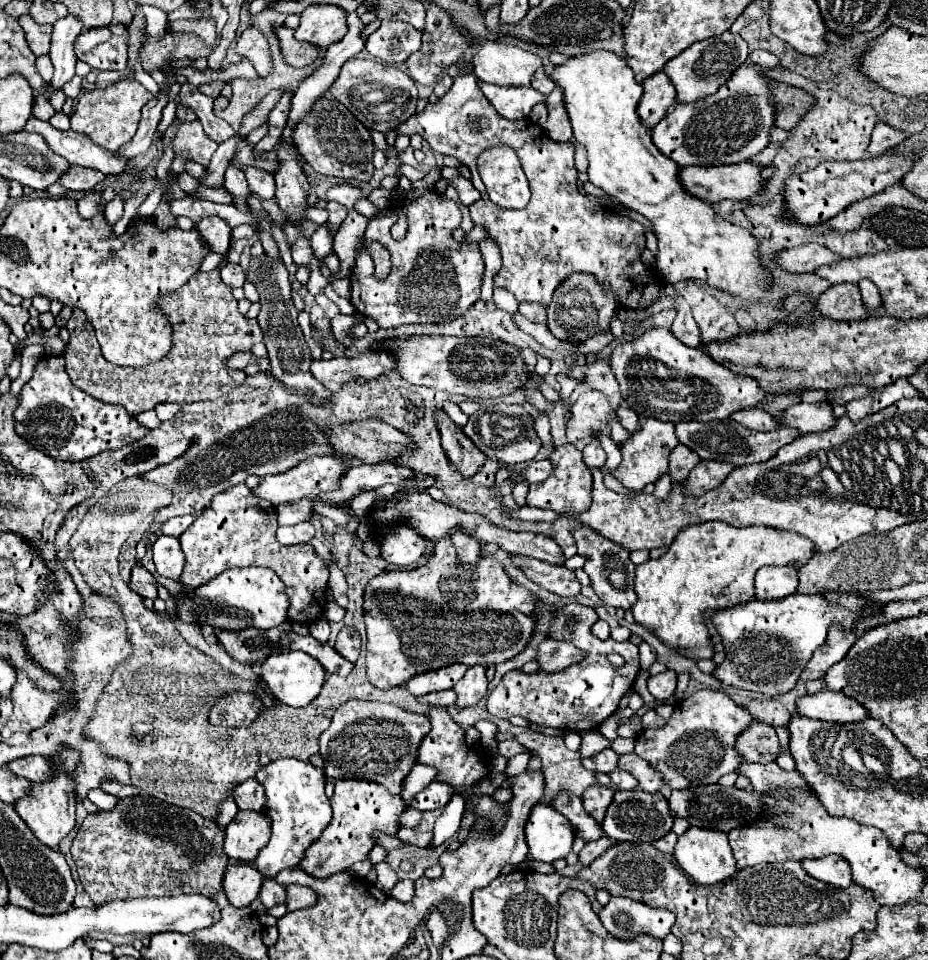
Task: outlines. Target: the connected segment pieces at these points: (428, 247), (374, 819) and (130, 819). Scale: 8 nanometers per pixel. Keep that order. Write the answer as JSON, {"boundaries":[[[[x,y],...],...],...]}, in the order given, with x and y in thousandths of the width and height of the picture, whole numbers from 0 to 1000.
{"boundaries":[[[[460,199],[449,207],[428,207],[423,214],[428,214],[428,220],[434,220],[439,224],[439,245],[432,251],[426,251],[419,243],[421,234],[428,230],[428,222],[402,226],[393,239],[391,249],[398,251],[408,251],[421,261],[421,272],[423,272],[423,282],[415,293],[406,293],[402,286],[402,270],[393,259],[385,259],[383,276],[378,280],[376,293],[378,293],[378,316],[385,326],[400,330],[406,334],[408,341],[430,341],[439,336],[480,336],[497,330],[516,309],[518,309],[518,295],[520,295],[520,268],[516,261],[514,253],[495,253],[488,249],[488,241],[497,234],[497,220],[495,214],[469,199]]],[[[365,811],[361,816],[361,828],[357,832],[359,855],[348,864],[342,880],[329,891],[329,907],[337,914],[355,914],[359,909],[376,905],[380,899],[395,895],[395,889],[404,880],[398,872],[400,866],[408,864],[419,870],[428,868],[428,853],[436,845],[430,828],[421,828],[413,818],[400,814]]],[[[150,826],[128,832],[120,845],[94,849],[79,874],[77,891],[89,926],[105,945],[124,936],[195,930],[230,934],[240,928],[247,897],[240,886],[240,868],[232,855]]]]}

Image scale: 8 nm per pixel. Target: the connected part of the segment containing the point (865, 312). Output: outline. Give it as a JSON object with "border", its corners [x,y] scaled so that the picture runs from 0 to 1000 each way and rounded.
{"border":[[[921,295],[895,297],[883,311],[880,320],[885,326],[900,334],[930,334],[943,330],[943,324],[932,320],[928,314],[928,303]]]}

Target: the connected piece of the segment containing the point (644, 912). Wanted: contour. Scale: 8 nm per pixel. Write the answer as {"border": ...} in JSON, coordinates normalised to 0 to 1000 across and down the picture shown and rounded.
{"border":[[[658,934],[645,957],[658,974],[669,978],[682,978],[689,972],[714,978],[727,961],[725,951],[704,947],[678,934]]]}

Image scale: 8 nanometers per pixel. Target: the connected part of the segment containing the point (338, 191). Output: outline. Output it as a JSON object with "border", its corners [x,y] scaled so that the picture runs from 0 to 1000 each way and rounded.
{"border":[[[373,191],[359,193],[353,197],[351,204],[355,209],[363,209],[376,220],[381,217],[384,209],[392,205],[388,196]]]}

